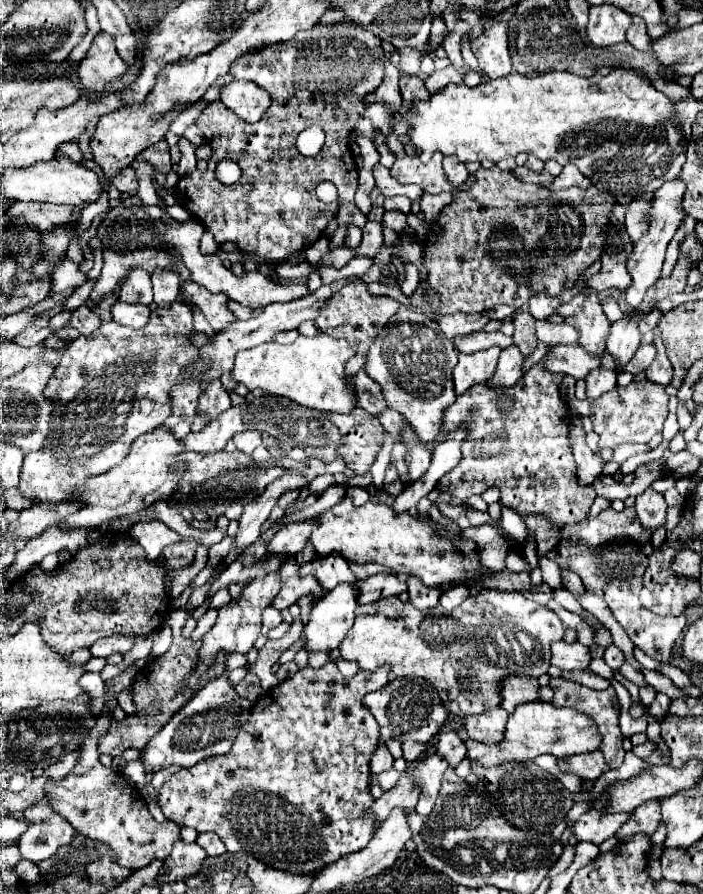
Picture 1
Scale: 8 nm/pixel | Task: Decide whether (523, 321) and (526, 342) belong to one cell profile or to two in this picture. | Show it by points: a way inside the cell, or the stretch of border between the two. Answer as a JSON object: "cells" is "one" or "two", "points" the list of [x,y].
{"cells":"one","points":[[525,332]]}

